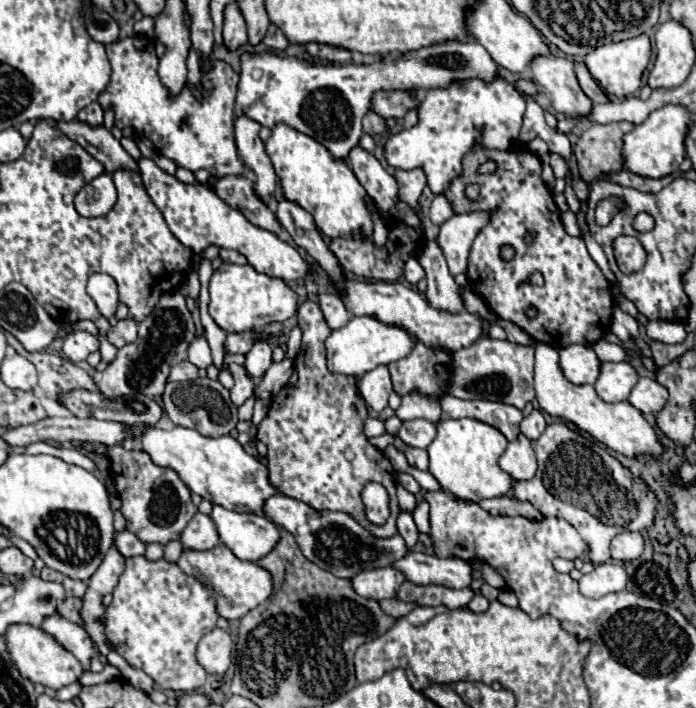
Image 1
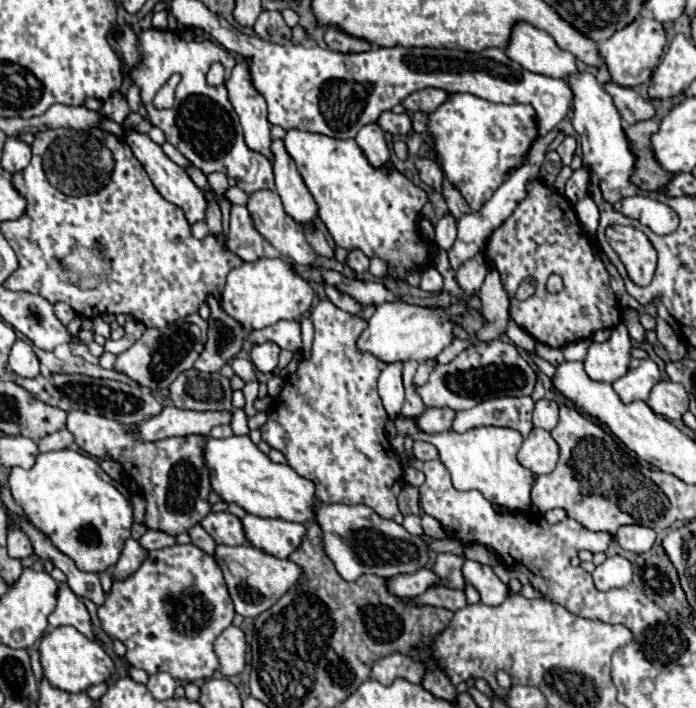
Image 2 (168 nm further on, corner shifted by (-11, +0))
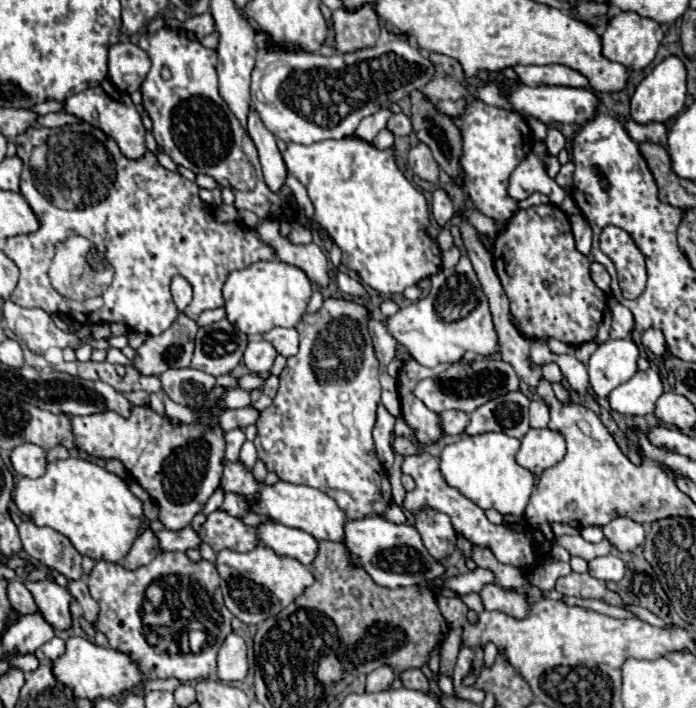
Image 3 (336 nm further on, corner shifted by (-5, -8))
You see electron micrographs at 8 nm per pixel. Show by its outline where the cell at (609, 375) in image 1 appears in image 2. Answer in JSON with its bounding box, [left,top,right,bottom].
[612,358,660,404]

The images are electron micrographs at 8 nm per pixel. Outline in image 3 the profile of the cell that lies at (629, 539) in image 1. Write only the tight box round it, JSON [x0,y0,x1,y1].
[604,516,646,552]

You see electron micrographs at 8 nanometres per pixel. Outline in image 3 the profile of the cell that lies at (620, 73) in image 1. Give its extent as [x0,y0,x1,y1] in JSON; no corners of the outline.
[602,12,664,72]

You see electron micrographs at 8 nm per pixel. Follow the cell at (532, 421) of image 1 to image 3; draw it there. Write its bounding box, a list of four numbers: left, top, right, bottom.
[530,402,550,428]

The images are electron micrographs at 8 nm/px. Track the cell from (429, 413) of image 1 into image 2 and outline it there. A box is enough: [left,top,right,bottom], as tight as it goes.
[414,360,438,384]

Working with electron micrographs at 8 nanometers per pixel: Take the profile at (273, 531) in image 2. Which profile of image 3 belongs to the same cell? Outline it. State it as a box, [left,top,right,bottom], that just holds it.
[256,524,318,566]

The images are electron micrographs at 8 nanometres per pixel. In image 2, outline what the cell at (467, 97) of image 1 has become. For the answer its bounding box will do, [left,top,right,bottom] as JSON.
[428,94,538,212]

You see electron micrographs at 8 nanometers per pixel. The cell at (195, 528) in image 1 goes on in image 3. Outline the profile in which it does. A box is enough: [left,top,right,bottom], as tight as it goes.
[198,510,258,552]

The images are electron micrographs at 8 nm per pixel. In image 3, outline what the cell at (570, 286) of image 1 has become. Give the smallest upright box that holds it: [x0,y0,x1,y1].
[492,204,608,346]

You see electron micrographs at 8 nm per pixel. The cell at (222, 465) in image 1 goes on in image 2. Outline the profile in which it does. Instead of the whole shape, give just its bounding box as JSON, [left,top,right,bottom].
[204,436,316,524]

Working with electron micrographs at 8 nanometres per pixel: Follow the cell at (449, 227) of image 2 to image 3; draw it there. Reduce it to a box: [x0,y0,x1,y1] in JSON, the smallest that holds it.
[432,188,454,226]

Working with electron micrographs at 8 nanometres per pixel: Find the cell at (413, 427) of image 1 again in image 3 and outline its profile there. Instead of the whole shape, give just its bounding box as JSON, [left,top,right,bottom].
[440,410,468,434]

